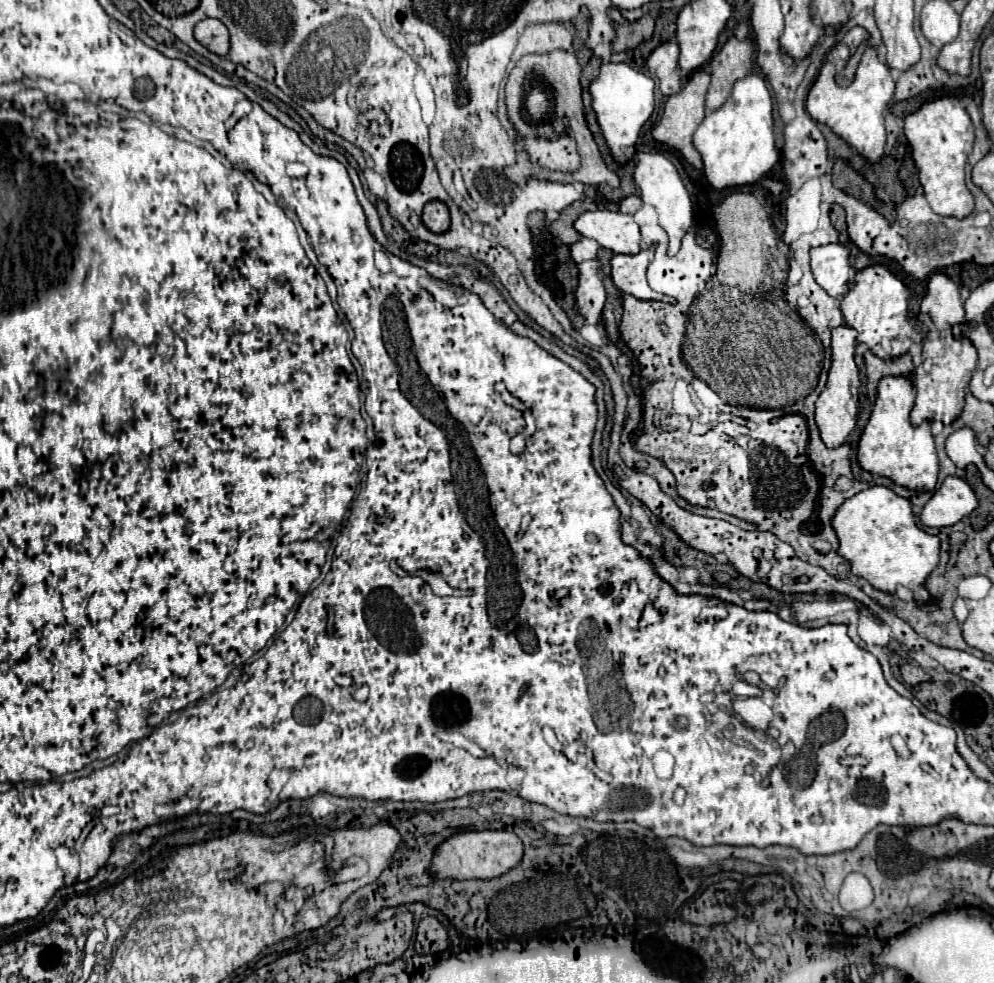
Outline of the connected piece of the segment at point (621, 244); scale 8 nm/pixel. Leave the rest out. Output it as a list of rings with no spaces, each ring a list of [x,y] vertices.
[[[611,210],[585,212],[575,220],[575,230],[615,254],[637,254],[641,250],[641,232],[631,214]]]

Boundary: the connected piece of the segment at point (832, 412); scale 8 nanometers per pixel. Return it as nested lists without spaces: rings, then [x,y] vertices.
[[[841,324],[837,328],[833,328],[833,342],[831,342],[831,350],[833,350],[833,362],[831,362],[831,370],[829,370],[829,380],[825,390],[821,392],[819,400],[817,400],[817,408],[815,408],[815,420],[821,432],[821,438],[825,442],[827,448],[837,448],[845,442],[845,438],[851,434],[851,430],[855,428],[857,422],[857,412],[859,412],[859,370],[857,364],[853,360],[855,356],[855,346],[857,346],[857,332],[853,332],[853,328]]]

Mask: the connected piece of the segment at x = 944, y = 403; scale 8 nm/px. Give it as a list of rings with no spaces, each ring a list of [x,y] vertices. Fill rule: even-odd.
[[[935,272],[929,278],[927,292],[921,300],[919,320],[927,338],[923,342],[923,364],[915,370],[917,400],[911,412],[911,422],[921,424],[923,420],[941,420],[943,424],[951,424],[963,410],[965,388],[977,368],[977,350],[973,344],[965,340],[965,334],[953,334],[953,326],[965,322],[961,288],[953,278],[941,272]]]

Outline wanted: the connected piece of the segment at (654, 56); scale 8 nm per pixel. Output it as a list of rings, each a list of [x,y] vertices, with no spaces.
[[[663,42],[647,58],[647,70],[659,78],[659,90],[665,96],[677,94],[681,90],[681,76],[679,76],[677,58],[679,58],[677,42]]]

